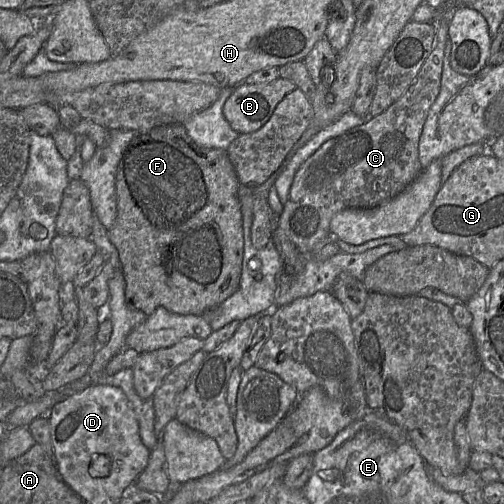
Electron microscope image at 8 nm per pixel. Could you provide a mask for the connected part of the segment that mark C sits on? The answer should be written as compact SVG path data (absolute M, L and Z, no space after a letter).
M436 18L435 46L415 81L406 93L383 113L373 116L364 124L353 127L327 140L296 171L283 211L275 219L276 231L282 231L306 255L330 234L333 216L345 209L374 208L386 203L406 189L424 169L419 160L419 140L429 110L441 89L444 50L448 41L448 18Z

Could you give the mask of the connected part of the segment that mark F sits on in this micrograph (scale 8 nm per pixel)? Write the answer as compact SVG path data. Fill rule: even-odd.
M182 124L134 133L116 173L117 215L108 230L118 251L129 307L150 316L158 307L178 315L214 310L239 288L244 253L239 179L227 152L198 146Z

